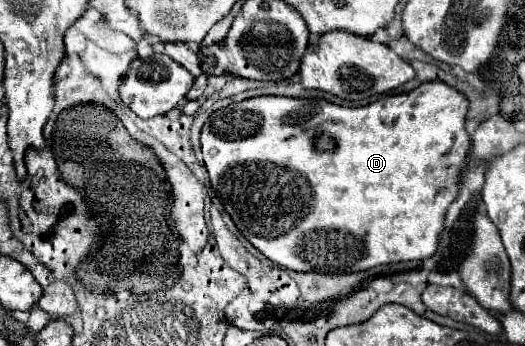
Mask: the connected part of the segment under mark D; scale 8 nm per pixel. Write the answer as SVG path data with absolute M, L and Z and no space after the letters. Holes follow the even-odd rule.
M432 80L424 82L418 88L414 88L408 94L398 96L384 96L368 106L360 108L346 108L332 104L328 100L300 100L300 98L286 98L286 96L258 96L250 98L238 104L230 104L222 110L212 112L212 116L206 120L202 128L202 154L204 164L210 174L212 188L216 190L220 202L224 204L226 212L232 216L238 230L246 236L246 240L260 250L266 258L272 262L296 270L296 272L320 272L320 274L338 274L338 272L360 272L368 270L380 264L392 264L392 262L406 262L406 260L424 260L430 258L438 246L444 232L444 218L448 206L458 198L460 184L462 184L462 172L466 168L466 160L470 154L470 136L466 132L466 114L468 114L468 98L458 92L456 88L448 86L446 82ZM316 134L326 134L330 138L336 138L338 148L336 152L316 152L312 148L312 138Z

